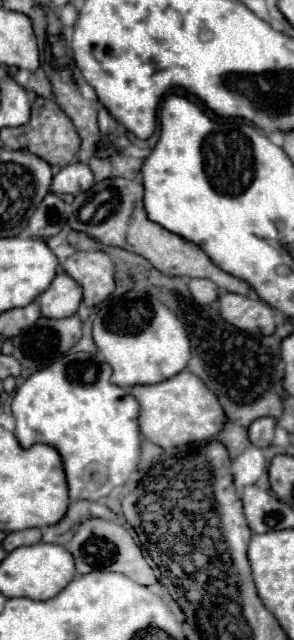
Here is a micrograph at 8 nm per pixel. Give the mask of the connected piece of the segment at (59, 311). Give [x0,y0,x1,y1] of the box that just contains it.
[38,273,82,317]

